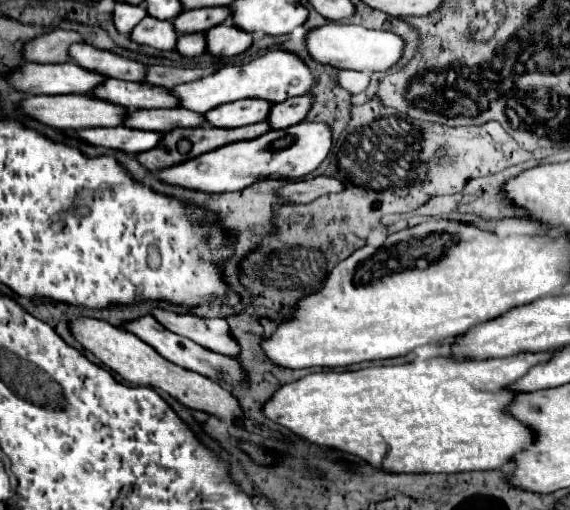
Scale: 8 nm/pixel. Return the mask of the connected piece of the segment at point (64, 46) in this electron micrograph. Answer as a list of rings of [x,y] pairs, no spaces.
[[[48,31],[38,35],[36,39],[30,39],[24,49],[22,49],[22,59],[24,61],[34,61],[34,63],[66,63],[68,57],[68,47],[72,43],[80,43],[82,37],[74,31]]]

